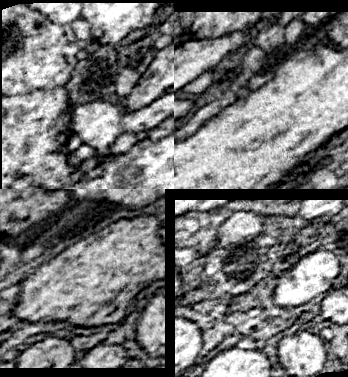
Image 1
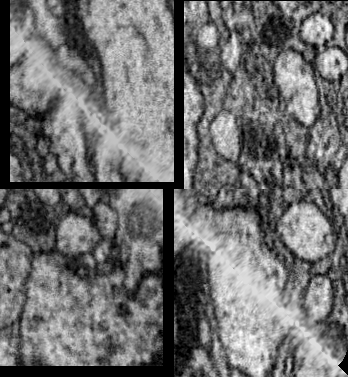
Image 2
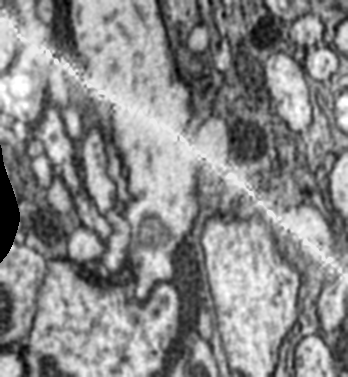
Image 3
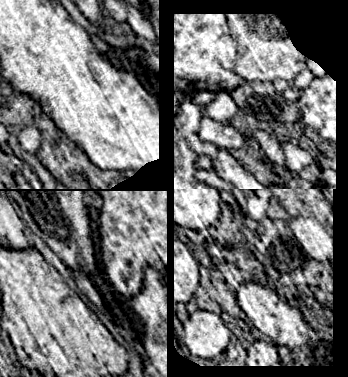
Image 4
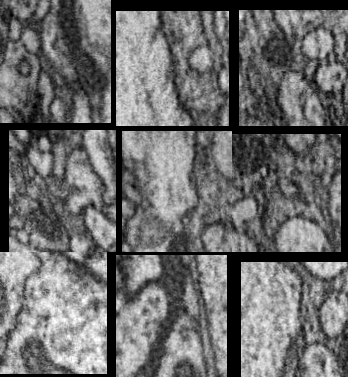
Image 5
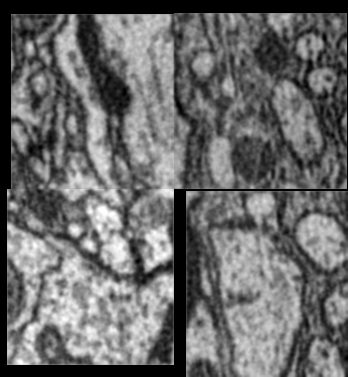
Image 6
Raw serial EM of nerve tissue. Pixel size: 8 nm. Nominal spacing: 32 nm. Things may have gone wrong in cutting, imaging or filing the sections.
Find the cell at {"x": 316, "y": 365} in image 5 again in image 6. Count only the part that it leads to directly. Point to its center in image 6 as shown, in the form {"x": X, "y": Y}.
{"x": 324, "y": 362}

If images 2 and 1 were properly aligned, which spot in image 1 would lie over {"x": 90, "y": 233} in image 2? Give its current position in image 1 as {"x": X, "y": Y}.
{"x": 103, "y": 135}

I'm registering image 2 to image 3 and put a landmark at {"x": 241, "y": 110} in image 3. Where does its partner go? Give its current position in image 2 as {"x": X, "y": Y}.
{"x": 250, "y": 109}

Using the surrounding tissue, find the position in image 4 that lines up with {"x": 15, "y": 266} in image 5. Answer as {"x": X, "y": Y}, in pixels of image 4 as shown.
{"x": 252, "y": 57}

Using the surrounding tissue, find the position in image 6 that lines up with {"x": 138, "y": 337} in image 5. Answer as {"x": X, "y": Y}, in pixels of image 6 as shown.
{"x": 151, "y": 321}

